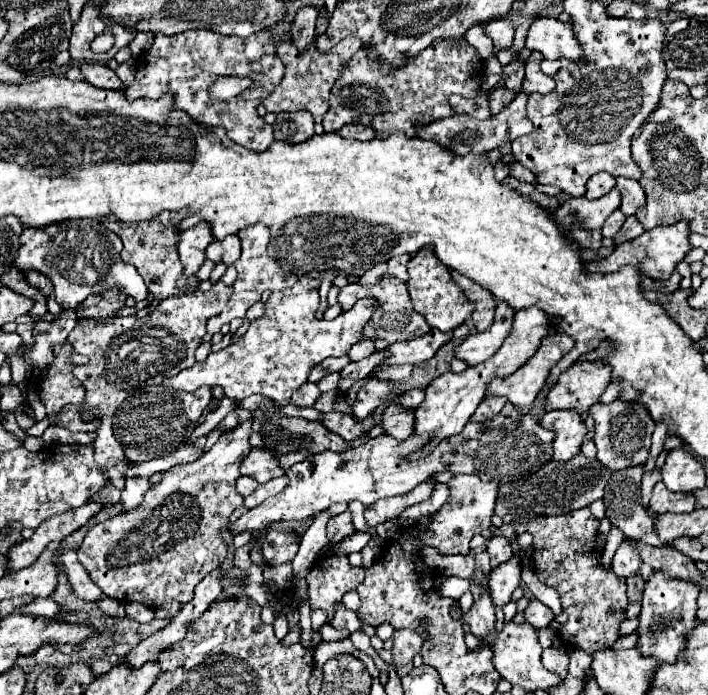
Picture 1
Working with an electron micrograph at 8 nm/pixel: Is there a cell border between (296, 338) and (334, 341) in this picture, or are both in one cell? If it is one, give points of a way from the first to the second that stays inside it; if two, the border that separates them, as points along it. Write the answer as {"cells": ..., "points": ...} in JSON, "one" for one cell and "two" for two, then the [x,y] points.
{"cells":"one","points":[[319,342]]}

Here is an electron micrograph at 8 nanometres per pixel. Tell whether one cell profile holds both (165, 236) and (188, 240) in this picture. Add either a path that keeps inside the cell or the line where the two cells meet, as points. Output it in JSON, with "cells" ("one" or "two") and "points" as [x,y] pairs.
{"cells":"two","points":[[180,232],[179,240],[177,243],[177,251],[182,263],[182,274],[186,278],[196,276]]}

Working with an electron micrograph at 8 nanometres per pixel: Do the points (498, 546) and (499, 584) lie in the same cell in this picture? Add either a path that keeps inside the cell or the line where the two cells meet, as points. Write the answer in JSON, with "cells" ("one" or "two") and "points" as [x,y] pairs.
{"cells":"two","points":[[492,569],[496,569],[501,563],[506,563],[511,558],[512,554]]}

